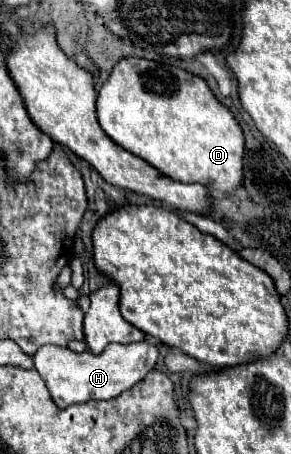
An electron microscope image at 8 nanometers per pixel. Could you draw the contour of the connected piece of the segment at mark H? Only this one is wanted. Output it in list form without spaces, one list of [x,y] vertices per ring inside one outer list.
[[[111,343],[103,353],[91,355],[89,351],[73,353],[65,347],[55,345],[43,345],[35,355],[33,363],[37,373],[43,377],[53,403],[59,409],[67,409],[75,403],[87,403],[93,399],[111,399],[121,395],[123,391],[131,389],[139,381],[145,379],[145,375],[153,369],[157,363],[159,351],[151,343],[131,343],[131,345],[119,345]]]

